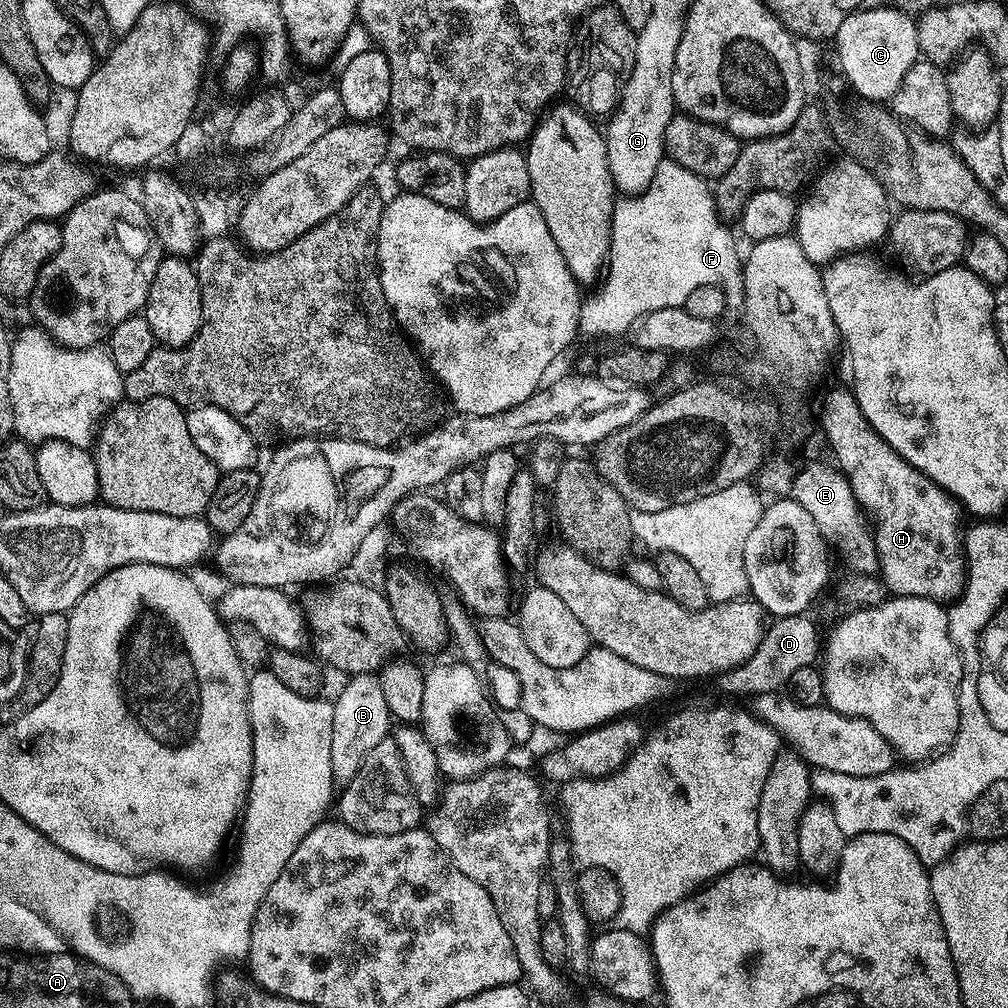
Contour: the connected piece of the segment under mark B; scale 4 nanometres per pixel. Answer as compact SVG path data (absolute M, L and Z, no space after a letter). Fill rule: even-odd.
M367 672L345 679L344 689L331 701L334 710L334 730L330 734L330 766L332 783L336 786L349 784L358 774L358 766L378 742L389 739L390 713L386 706L386 697L382 694L379 675Z

